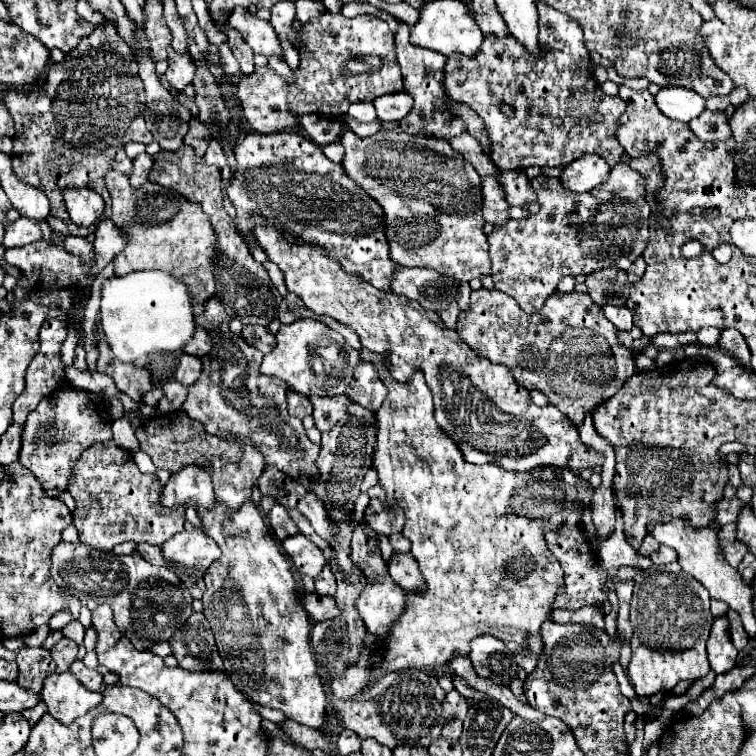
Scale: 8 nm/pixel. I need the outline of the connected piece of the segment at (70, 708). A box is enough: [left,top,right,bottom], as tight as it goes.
[40,672,102,724]

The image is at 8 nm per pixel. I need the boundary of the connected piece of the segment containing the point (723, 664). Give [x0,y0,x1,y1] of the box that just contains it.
[708,618,738,674]

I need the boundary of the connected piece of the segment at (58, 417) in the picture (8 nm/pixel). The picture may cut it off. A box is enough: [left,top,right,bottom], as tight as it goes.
[22,384,112,496]

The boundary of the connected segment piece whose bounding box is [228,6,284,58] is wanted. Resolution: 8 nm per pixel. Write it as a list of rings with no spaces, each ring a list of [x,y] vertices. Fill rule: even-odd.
[[[240,6],[234,8],[234,12],[228,18],[228,26],[238,30],[244,36],[246,44],[250,44],[254,54],[284,58],[284,50],[282,50],[280,40],[274,32],[274,26],[270,22],[260,20],[250,10],[240,8]]]

